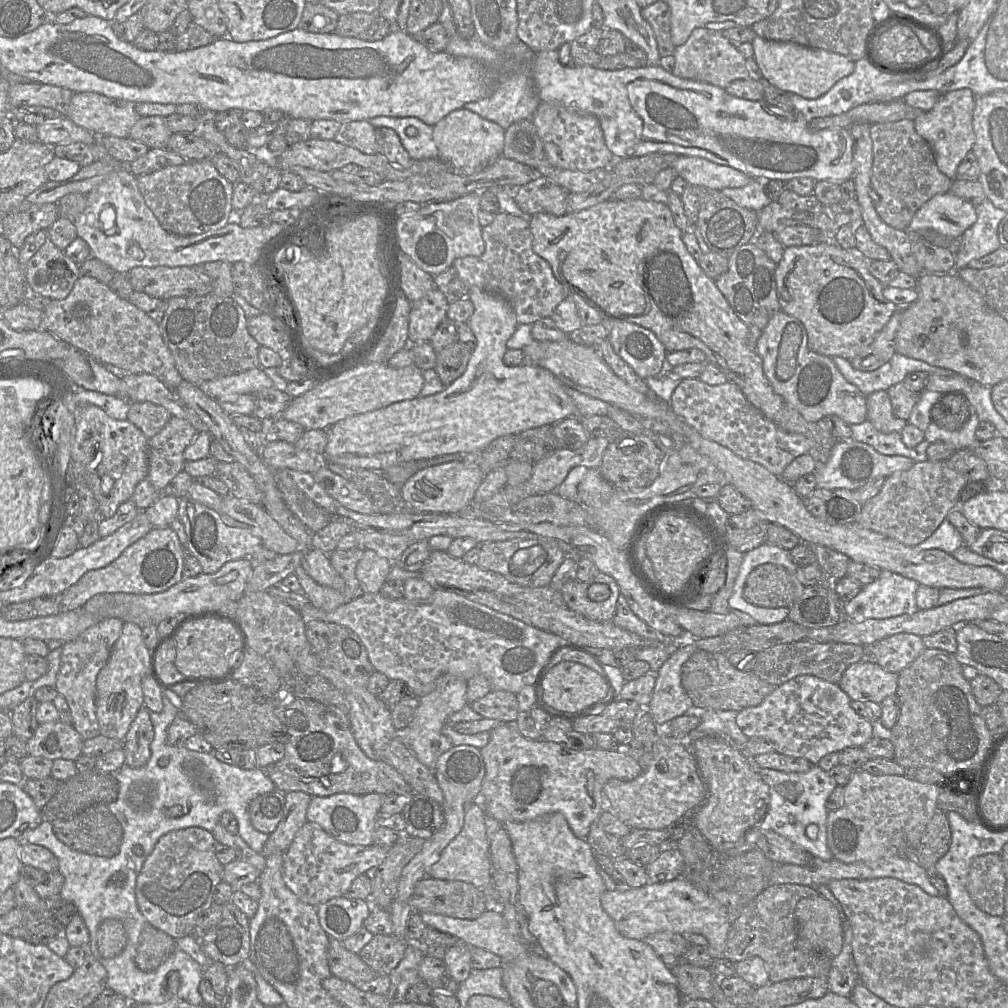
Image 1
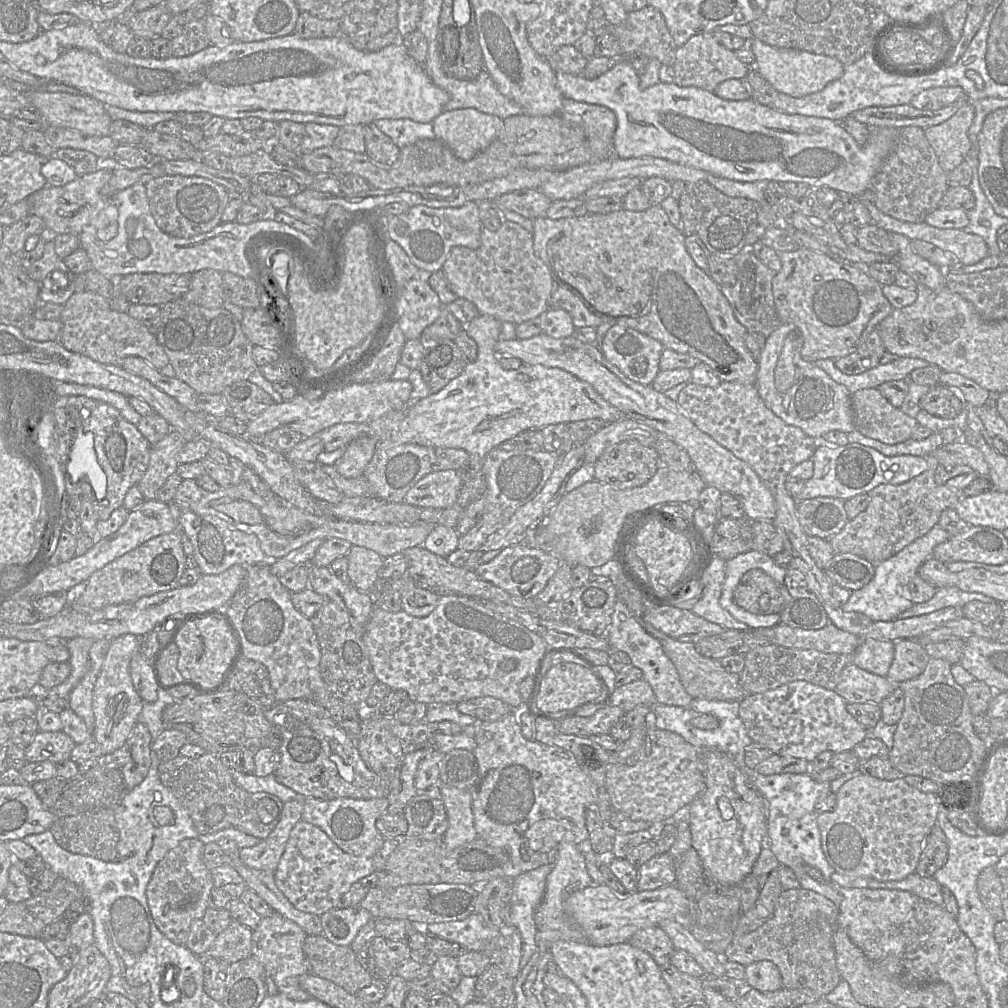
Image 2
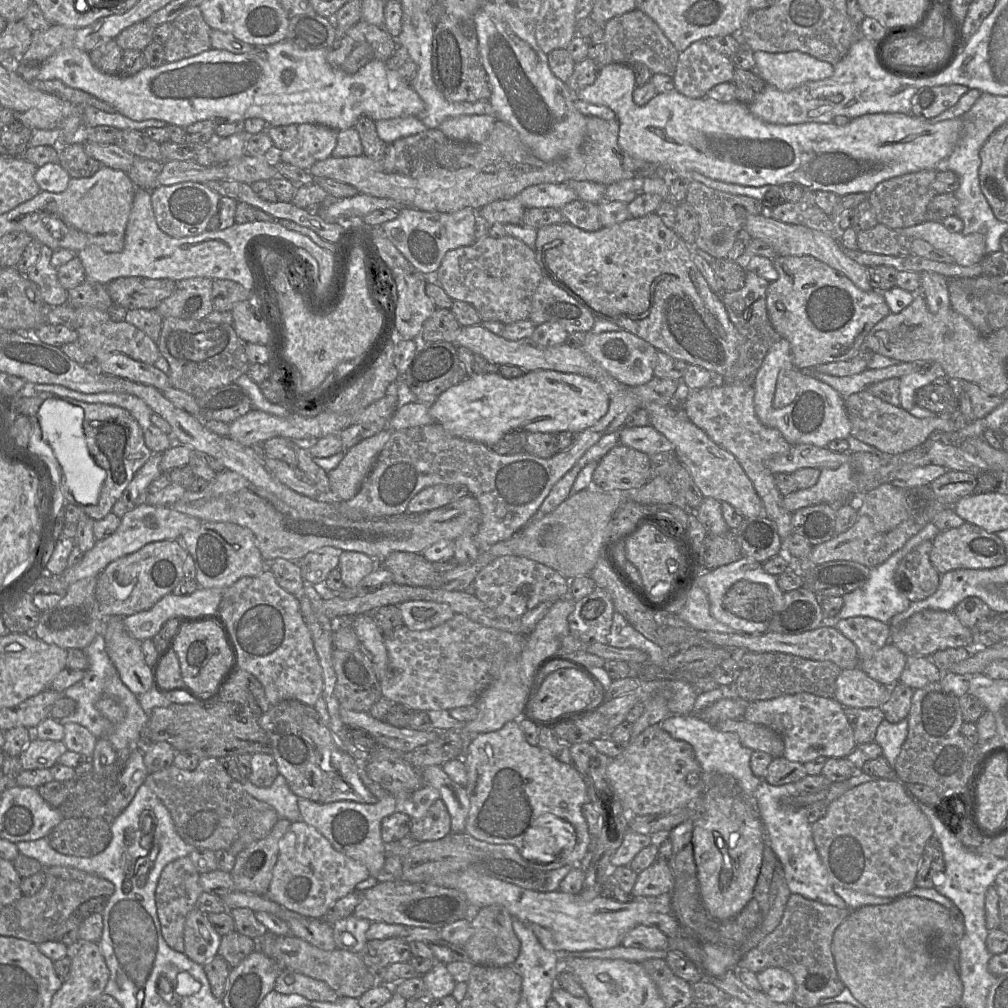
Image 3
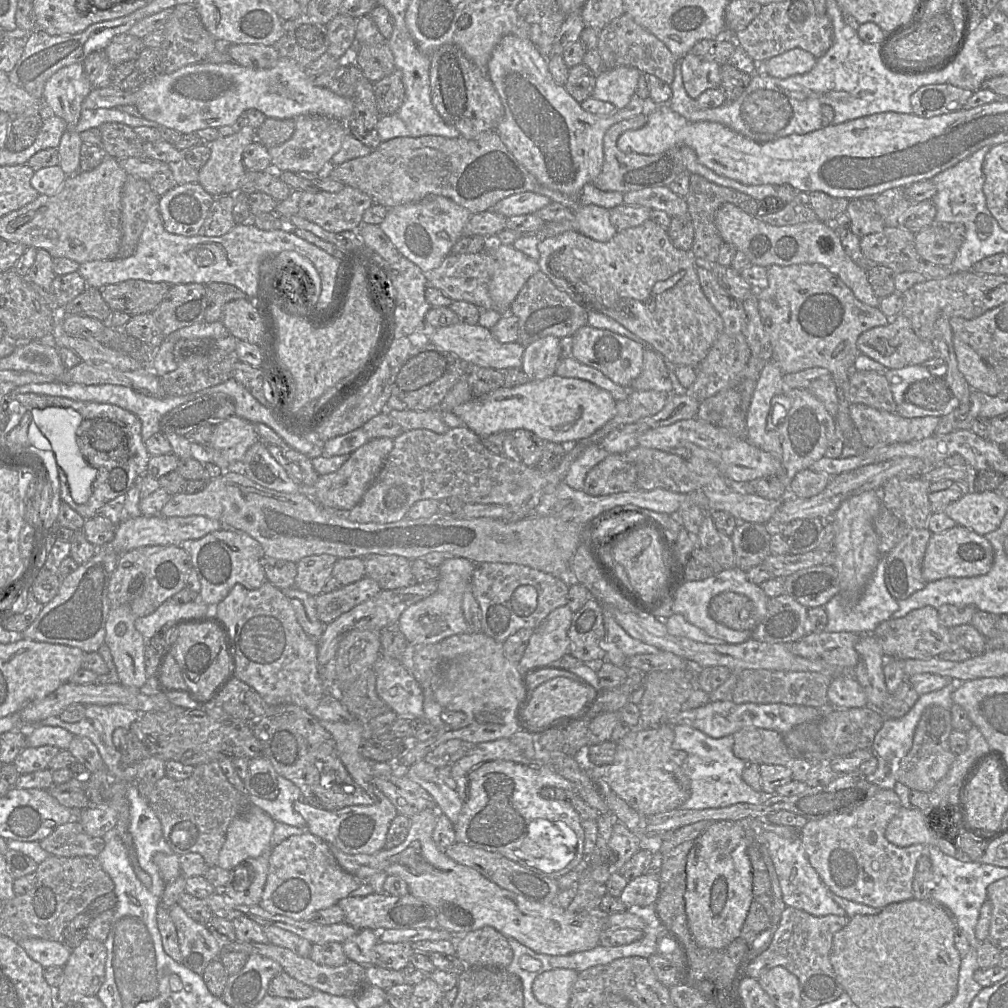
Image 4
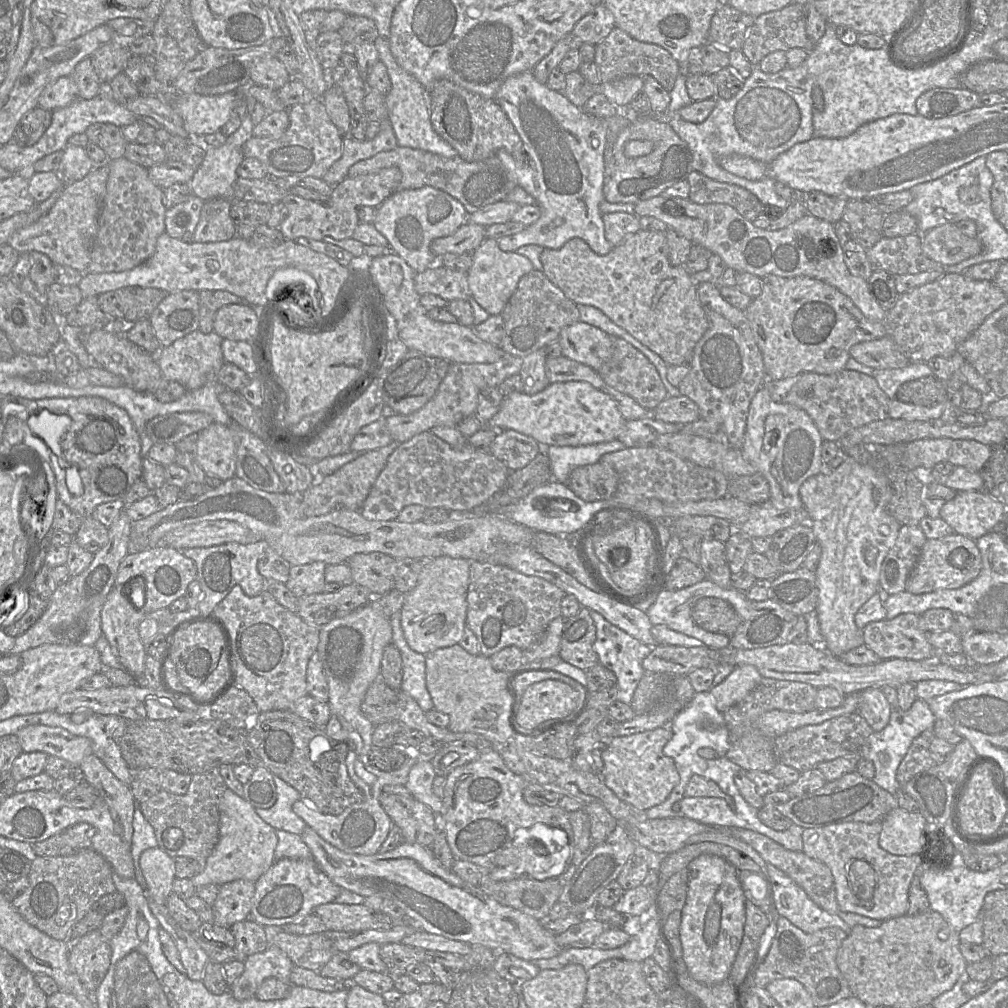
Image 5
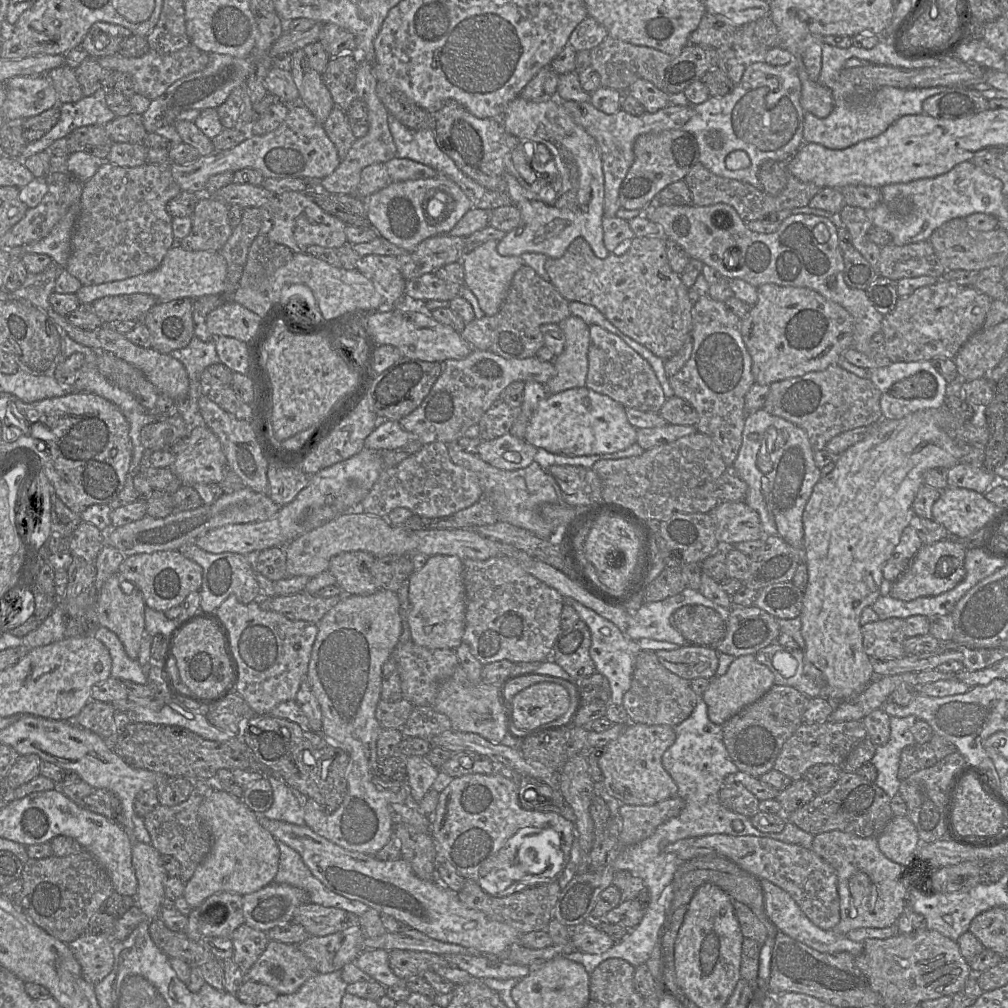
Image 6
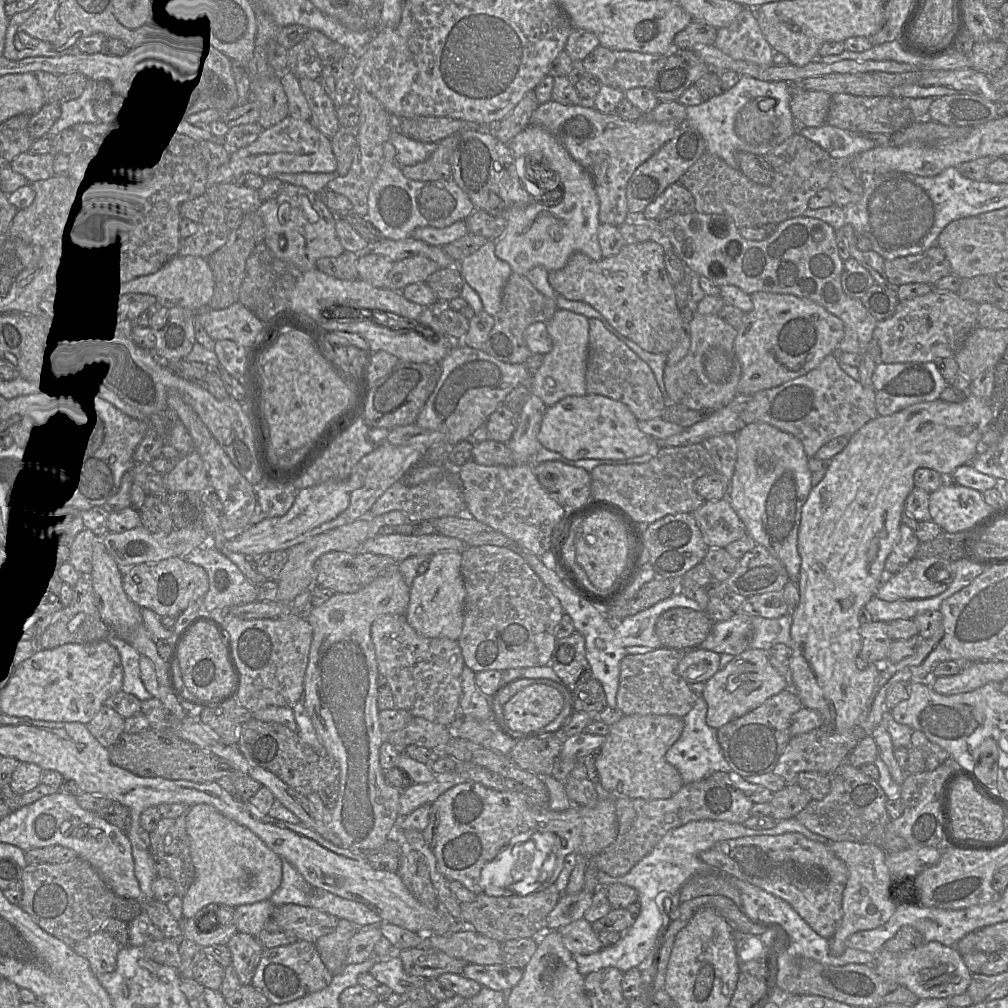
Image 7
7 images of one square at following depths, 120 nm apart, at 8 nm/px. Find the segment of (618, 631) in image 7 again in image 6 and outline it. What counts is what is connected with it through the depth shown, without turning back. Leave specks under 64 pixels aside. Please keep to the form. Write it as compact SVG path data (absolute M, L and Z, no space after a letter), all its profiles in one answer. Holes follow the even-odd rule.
M686 588L664 600L644 603L632 613L626 635L634 641L648 638L675 643L680 647L693 645L671 625L672 614L690 604L700 604L715 609L715 604L698 590Z

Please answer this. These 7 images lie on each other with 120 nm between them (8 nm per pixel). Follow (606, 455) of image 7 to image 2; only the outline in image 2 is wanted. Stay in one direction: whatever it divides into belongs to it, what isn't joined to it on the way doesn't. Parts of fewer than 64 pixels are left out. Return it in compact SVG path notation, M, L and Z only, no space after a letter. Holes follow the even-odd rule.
M479 314L466 324L468 335L478 346L476 360L438 392L370 422L368 435L395 444L463 449L474 458L483 459L491 450L500 449L503 442L529 430L587 419L614 423L624 418L591 384L565 370L524 364L515 370L504 370L495 350L502 323Z

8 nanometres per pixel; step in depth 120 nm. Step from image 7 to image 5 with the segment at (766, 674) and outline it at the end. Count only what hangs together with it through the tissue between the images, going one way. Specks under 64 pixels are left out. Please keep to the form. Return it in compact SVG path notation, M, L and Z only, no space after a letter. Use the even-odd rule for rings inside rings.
M752 665L735 666L733 672L719 685L712 686L712 694L718 711L724 713L729 707L744 699L762 680Z

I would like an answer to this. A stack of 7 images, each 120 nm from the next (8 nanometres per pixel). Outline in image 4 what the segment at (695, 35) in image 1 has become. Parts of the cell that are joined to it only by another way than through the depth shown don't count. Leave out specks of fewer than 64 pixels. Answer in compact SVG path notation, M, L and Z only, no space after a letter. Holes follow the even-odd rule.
M692 52L686 54L679 65L687 94L696 100L705 90L721 85L721 65L702 59Z

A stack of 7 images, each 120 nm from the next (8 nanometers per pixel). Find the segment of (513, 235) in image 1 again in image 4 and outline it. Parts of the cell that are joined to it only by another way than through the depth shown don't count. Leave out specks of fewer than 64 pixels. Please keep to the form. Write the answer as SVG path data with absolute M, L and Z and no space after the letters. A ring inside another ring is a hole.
M487 250L474 254L449 254L439 267L425 272L427 286L444 292L452 301L467 301L479 309L495 309L488 292L488 284L495 270L495 262Z

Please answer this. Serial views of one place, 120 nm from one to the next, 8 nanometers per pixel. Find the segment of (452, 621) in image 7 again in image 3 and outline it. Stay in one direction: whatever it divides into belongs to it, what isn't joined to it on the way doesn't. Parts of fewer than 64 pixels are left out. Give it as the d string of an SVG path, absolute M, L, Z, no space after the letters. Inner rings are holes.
M408 600L400 603L399 609L403 624L414 631L435 628L455 614L448 604L435 601Z

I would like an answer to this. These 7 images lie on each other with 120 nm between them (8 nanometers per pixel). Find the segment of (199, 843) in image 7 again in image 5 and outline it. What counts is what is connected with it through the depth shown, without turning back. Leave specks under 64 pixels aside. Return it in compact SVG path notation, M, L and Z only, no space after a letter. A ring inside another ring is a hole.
M226 789L219 803L219 813L218 842L204 870L191 878L196 889L209 884L222 886L241 879L255 883L275 862L274 852L278 841L276 830L258 816L250 803Z

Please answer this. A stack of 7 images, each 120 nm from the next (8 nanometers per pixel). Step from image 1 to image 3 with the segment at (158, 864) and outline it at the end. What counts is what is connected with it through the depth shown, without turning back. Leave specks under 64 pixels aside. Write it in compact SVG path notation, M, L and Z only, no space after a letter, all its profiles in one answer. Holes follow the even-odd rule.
M186 856L168 863L158 880L155 891L156 912L160 923L162 937L168 946L184 952L184 924L187 914L196 908L197 900L203 889L200 885L200 873L192 860Z

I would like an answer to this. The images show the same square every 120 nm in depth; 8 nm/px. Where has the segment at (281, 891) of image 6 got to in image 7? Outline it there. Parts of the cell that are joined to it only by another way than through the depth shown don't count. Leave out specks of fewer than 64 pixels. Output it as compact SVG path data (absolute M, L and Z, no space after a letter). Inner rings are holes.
M270 900L245 904L235 908L234 918L237 931L257 936L265 924L271 920L275 906Z

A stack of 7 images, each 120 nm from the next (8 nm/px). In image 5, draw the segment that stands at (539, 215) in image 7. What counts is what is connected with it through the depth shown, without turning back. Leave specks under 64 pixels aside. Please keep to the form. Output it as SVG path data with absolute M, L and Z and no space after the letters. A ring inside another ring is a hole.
M532 71L508 77L499 87L495 100L520 137L524 149L524 161L518 161L505 149L499 149L496 155L514 176L517 186L530 194L541 210L540 218L535 223L526 226L518 233L498 239L499 248L505 252L515 252L522 246L536 244L544 248L560 249L570 239L581 238L595 253L608 254L613 246L605 237L603 214L599 209L600 203L604 200L605 183L604 118L592 116L583 108L575 106L561 91L551 90L546 84L537 81Z

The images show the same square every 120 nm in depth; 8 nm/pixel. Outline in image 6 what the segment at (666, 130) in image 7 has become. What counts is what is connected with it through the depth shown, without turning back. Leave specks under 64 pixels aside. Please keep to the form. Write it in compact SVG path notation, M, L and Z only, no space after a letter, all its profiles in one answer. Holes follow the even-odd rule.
M561 102L574 122L592 136L599 146L604 174L604 217L606 218L615 217L621 208L619 190L635 159L633 150L635 140L642 134L673 129L681 130L692 116L692 106L694 106L691 104L686 106L668 105L655 113L646 111L643 115L634 116L621 109L615 114L605 114L597 110L589 102Z

